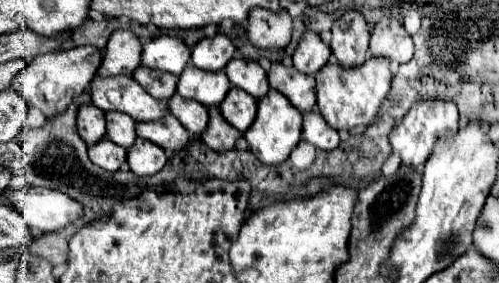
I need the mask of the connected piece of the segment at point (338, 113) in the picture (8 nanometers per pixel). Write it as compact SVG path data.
M370 57L362 67L352 67L350 71L336 67L336 63L328 63L326 67L322 67L322 73L316 75L318 111L324 117L324 121L336 131L366 129L370 123L374 123L380 105L388 97L390 79L392 75L386 59Z

